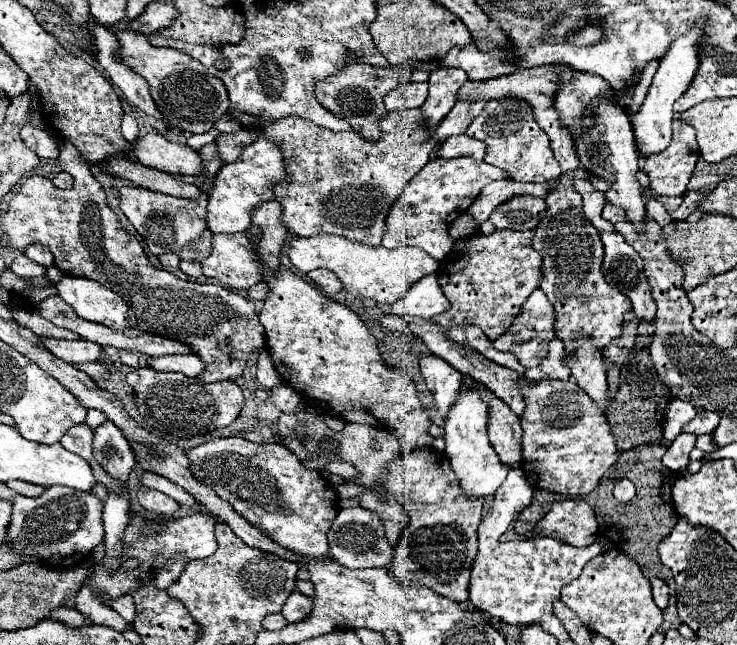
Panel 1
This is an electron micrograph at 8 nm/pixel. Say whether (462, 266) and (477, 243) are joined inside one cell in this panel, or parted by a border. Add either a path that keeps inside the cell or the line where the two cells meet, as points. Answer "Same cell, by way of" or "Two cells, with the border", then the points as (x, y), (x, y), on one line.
Same cell, by way of (466, 255)

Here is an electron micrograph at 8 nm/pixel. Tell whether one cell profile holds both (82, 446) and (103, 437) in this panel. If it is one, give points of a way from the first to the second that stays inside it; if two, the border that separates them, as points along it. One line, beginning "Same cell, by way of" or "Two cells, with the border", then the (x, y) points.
Two cells, with the border (93, 431), (92, 454), (96, 462), (116, 482)

